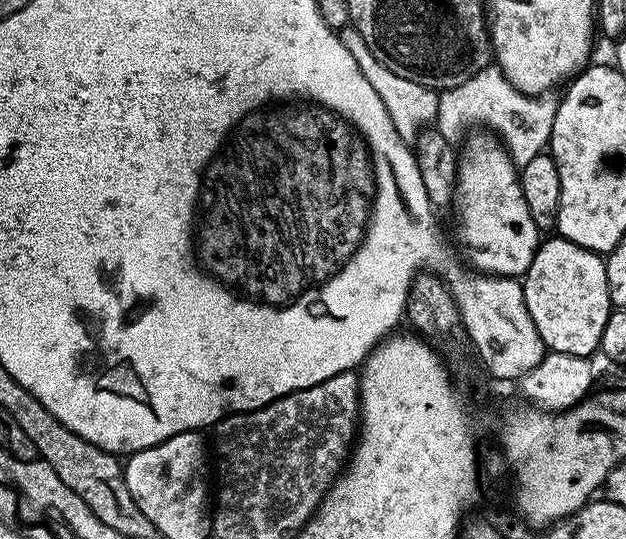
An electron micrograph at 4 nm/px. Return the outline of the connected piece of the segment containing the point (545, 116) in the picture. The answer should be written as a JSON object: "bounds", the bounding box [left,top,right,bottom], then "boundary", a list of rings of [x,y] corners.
{"bounds":[436,63,559,167],"boundary":[[[491,63],[481,69],[469,81],[439,92],[439,113],[436,115],[436,129],[447,143],[458,145],[465,140],[470,125],[486,125],[496,134],[518,167],[531,158],[543,154],[551,142],[554,113],[559,100],[553,94],[528,95],[510,85],[509,79],[500,67]]]}

